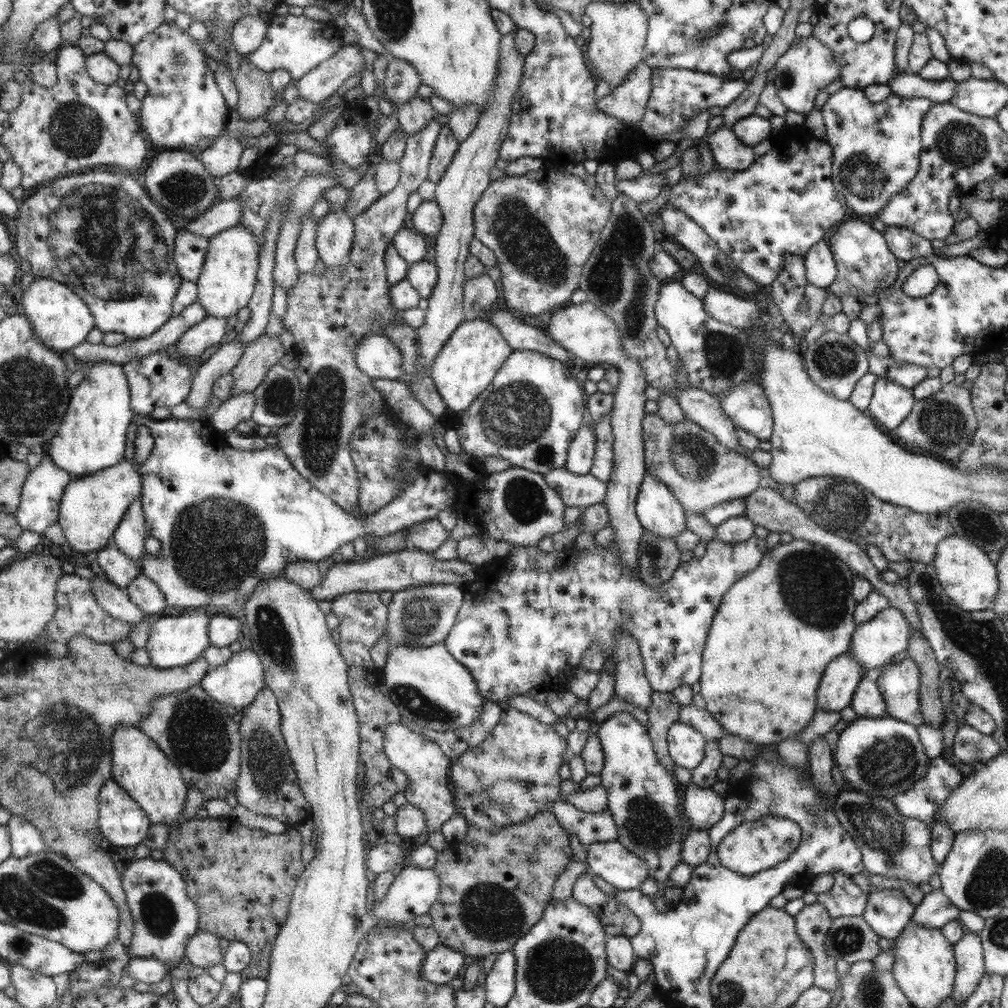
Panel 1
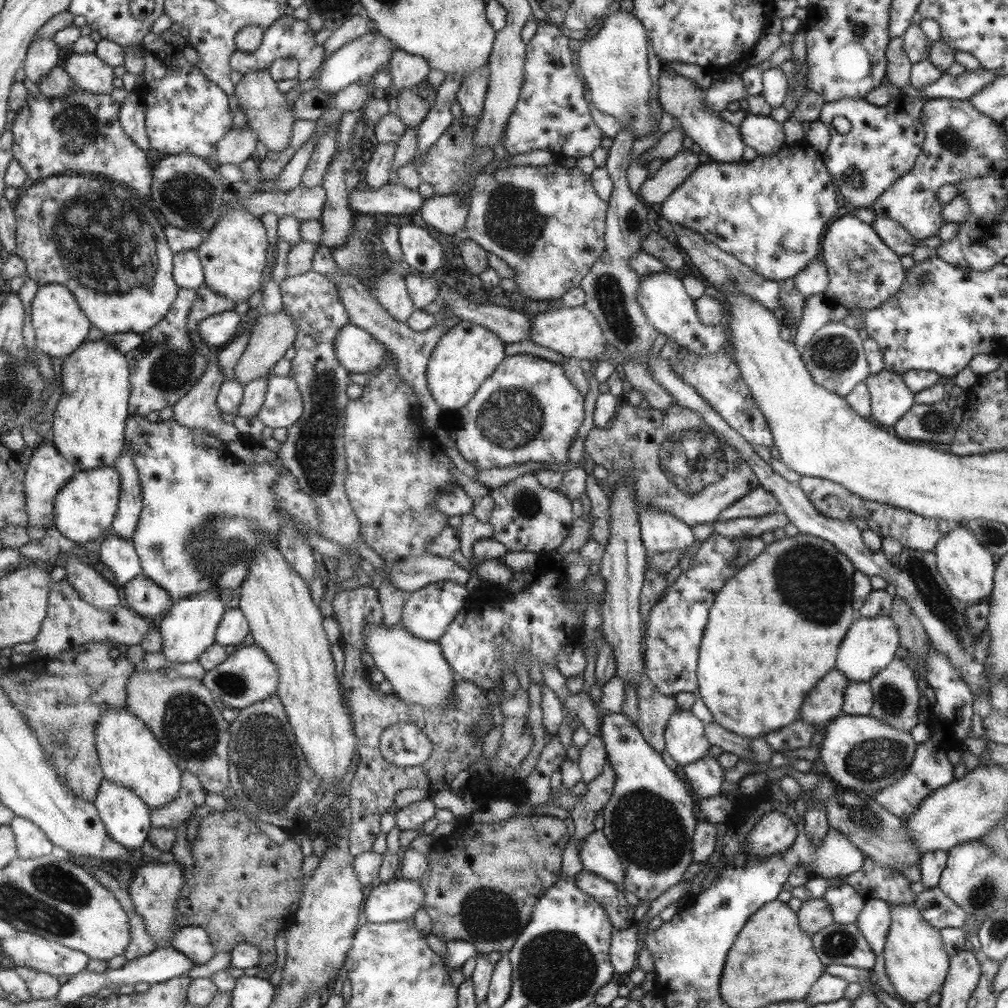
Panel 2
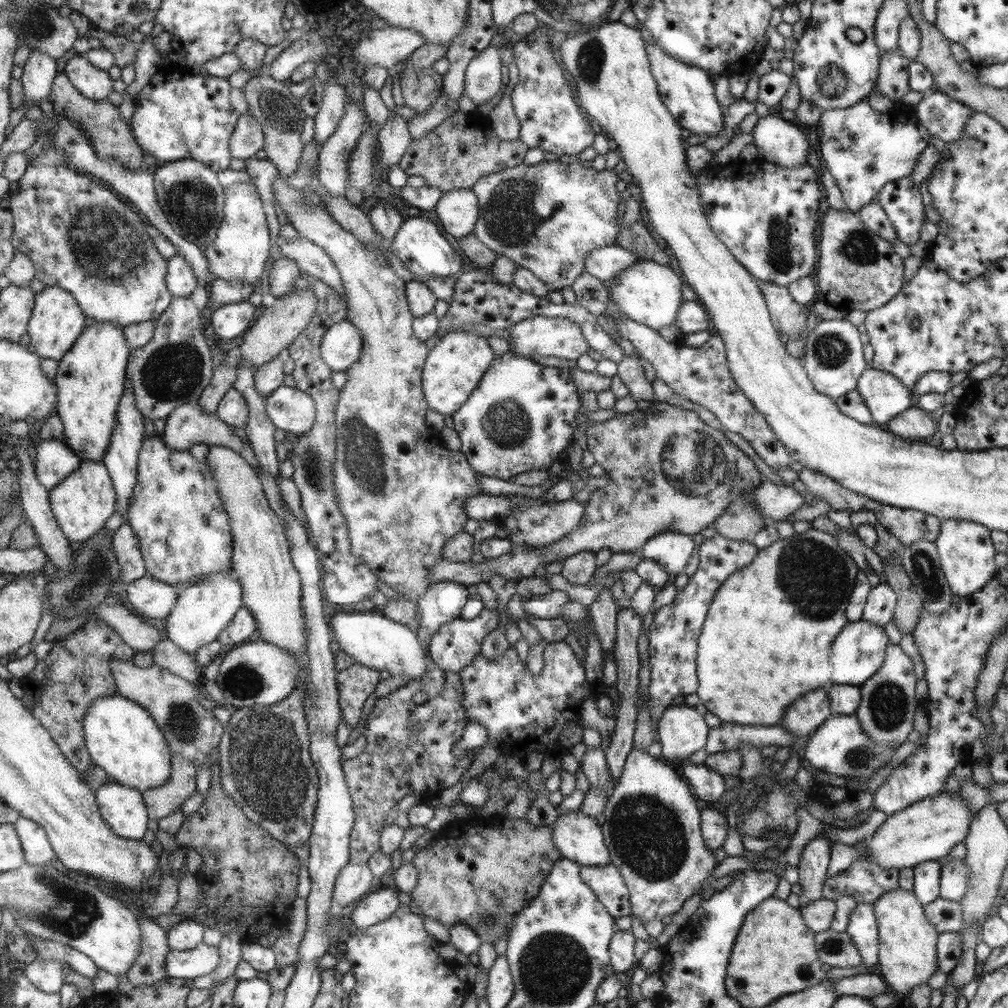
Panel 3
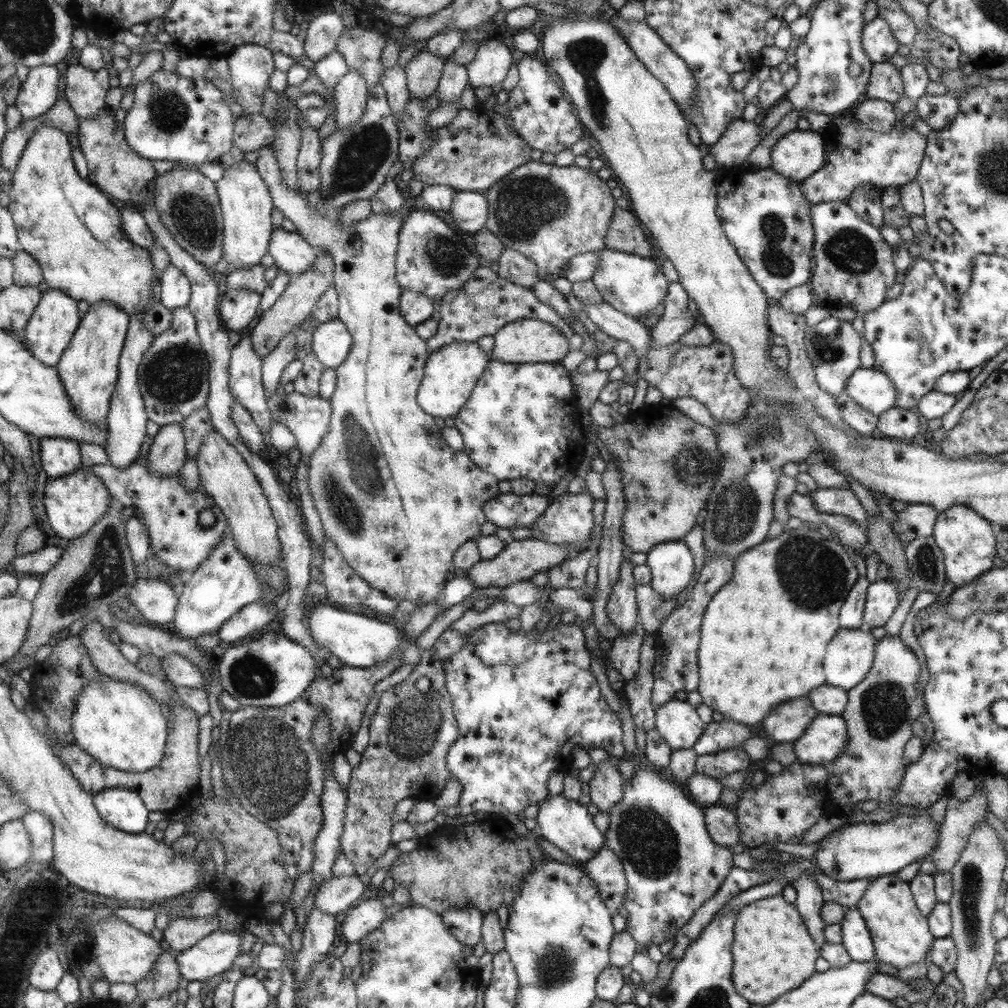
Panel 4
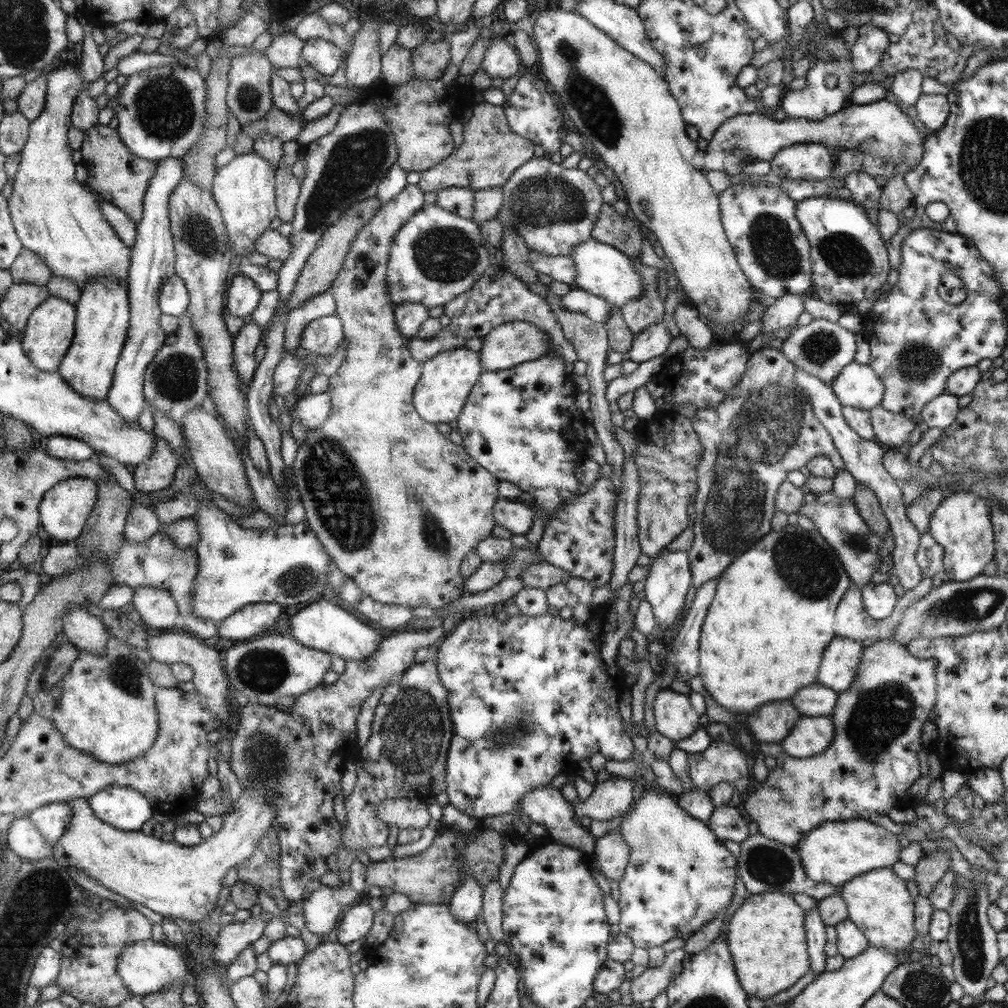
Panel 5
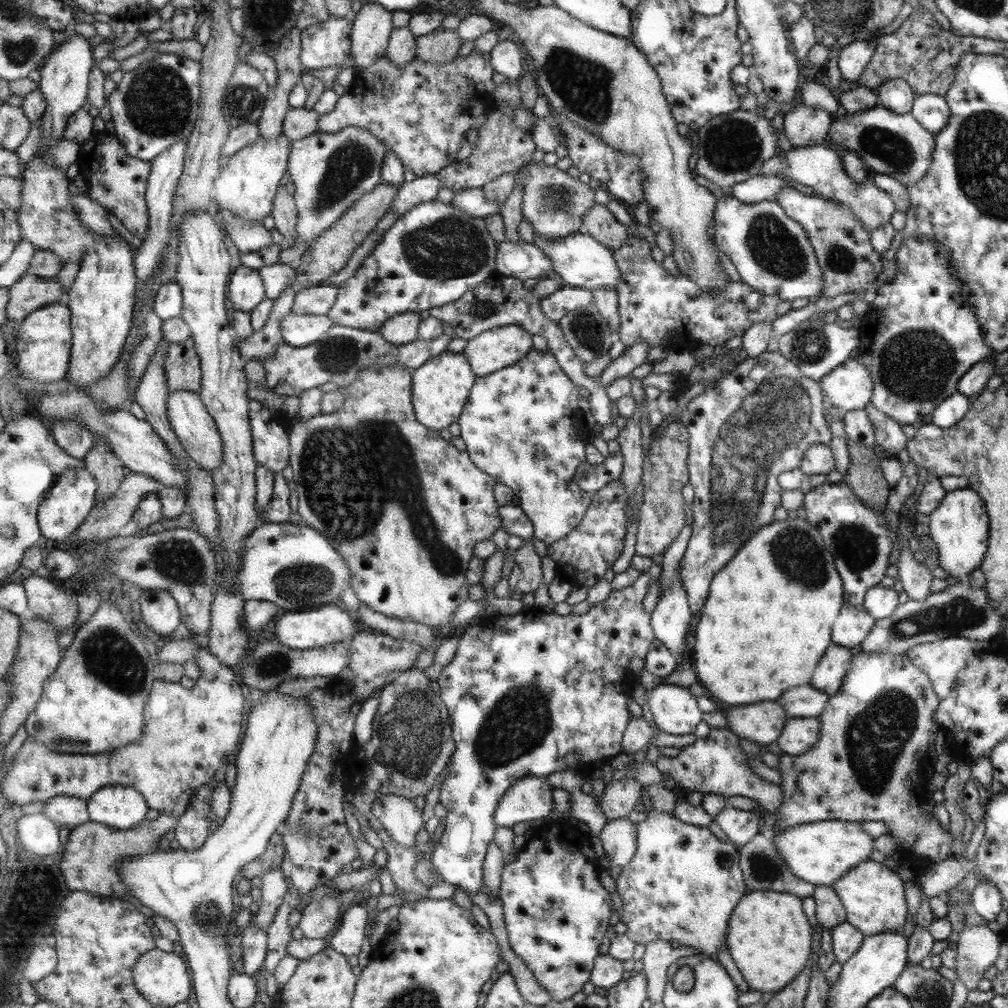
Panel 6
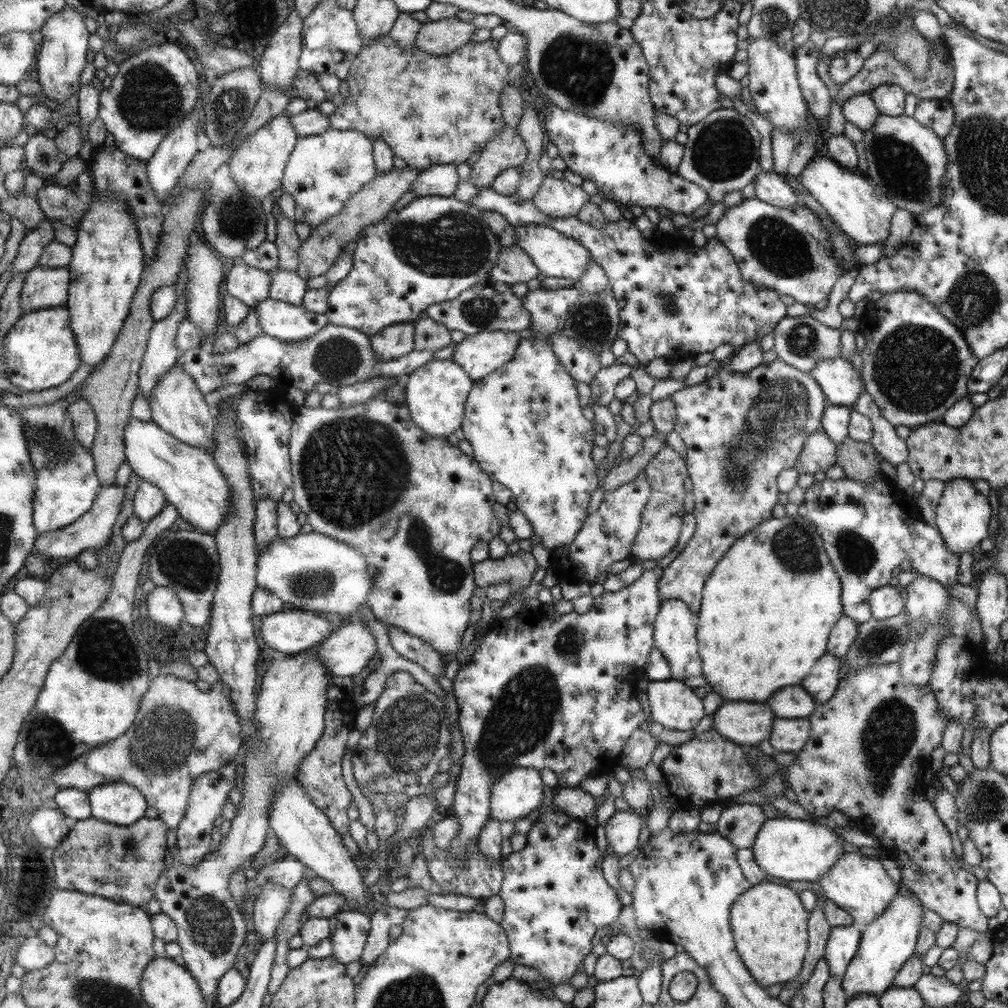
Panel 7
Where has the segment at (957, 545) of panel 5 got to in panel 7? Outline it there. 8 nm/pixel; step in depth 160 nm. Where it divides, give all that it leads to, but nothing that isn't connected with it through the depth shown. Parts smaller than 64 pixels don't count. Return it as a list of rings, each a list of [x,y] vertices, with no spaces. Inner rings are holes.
[[[966,478],[949,479],[944,482],[944,490],[935,505],[935,526],[940,531],[948,549],[959,556],[961,552],[971,552],[987,536],[987,522],[991,518],[991,506],[987,498],[981,496]]]

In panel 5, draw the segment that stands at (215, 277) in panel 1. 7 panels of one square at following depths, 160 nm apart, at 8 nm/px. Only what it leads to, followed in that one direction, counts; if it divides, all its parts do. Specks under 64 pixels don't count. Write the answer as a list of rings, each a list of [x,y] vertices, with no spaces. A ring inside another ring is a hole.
[[[255,150],[252,153],[236,155],[217,172],[212,191],[213,199],[221,208],[234,252],[242,260],[257,254],[257,242],[261,234],[269,230],[271,222],[278,216],[276,187],[277,173],[273,163]]]

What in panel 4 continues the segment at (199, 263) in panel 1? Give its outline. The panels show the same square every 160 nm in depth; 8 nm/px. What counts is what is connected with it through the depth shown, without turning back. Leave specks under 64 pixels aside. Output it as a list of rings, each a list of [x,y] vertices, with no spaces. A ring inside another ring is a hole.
[[[172,264],[160,278],[160,300],[171,311],[188,307],[192,297],[192,282]]]

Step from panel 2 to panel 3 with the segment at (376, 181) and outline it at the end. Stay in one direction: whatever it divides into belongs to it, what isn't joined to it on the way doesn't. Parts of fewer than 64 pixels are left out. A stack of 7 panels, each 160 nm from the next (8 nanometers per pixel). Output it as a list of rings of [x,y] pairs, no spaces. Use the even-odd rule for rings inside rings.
[[[392,110],[391,116],[381,129],[380,146],[383,156],[380,166],[384,174],[391,166],[400,165],[402,158],[414,141],[408,121]]]

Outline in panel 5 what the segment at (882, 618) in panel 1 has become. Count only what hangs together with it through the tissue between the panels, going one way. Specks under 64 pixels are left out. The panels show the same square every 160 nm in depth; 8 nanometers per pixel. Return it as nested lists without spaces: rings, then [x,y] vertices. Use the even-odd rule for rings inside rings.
[[[834,636],[824,650],[819,668],[821,674],[817,674],[816,683],[837,693],[847,690],[856,680],[857,668],[860,668],[861,654],[864,653],[860,643]]]

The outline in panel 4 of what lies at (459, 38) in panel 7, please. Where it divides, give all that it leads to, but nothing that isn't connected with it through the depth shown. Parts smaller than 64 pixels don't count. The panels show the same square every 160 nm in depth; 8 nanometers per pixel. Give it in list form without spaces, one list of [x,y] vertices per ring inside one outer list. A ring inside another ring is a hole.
[[[423,51],[409,61],[405,67],[411,96],[426,99],[435,94],[444,75],[445,59],[437,53]]]

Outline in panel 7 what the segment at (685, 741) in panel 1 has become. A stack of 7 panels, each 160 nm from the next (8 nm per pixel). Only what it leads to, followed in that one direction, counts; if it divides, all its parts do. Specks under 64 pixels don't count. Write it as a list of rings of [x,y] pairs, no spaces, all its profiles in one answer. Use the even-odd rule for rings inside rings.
[[[677,680],[649,681],[645,693],[651,718],[667,730],[685,732],[694,729],[705,716],[701,698]]]

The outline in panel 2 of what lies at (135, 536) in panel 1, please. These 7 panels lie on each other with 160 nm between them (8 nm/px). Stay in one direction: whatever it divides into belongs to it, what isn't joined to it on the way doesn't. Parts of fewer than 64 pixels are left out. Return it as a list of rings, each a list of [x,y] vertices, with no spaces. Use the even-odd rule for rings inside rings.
[[[126,440],[125,450],[121,454],[121,458],[114,464],[122,478],[122,489],[120,505],[112,524],[112,534],[131,541],[143,512],[144,494],[140,481],[140,470],[137,468],[131,450],[129,450],[129,445]]]

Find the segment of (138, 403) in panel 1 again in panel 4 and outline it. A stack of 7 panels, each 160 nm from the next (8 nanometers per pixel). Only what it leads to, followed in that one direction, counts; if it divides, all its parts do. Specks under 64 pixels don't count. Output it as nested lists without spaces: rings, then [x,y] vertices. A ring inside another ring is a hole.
[[[184,307],[173,311],[173,323],[169,330],[158,335],[152,349],[145,353],[140,367],[140,389],[144,394],[148,417],[151,421],[165,426],[173,422],[183,422],[196,410],[208,404],[210,395],[210,360],[202,348],[195,315]]]

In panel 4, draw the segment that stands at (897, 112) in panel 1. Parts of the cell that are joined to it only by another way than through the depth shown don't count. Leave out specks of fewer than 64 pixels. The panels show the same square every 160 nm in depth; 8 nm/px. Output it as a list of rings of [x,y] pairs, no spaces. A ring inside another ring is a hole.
[[[847,115],[837,122],[830,123],[825,137],[828,142],[828,161],[825,162],[825,167],[798,183],[804,198],[812,205],[821,202],[847,203],[849,194],[852,194],[857,186],[885,190],[887,187],[897,188],[911,183],[924,156],[925,138],[911,126],[907,127],[907,131],[902,129],[898,132],[892,128],[883,134],[860,128],[856,120]]]

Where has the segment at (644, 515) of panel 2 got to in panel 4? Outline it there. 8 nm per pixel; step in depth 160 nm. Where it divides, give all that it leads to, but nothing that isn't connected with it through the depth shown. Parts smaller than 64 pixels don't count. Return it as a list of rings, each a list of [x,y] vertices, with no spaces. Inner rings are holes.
[[[683,541],[662,542],[646,554],[651,588],[661,598],[679,594],[693,576],[693,558]]]

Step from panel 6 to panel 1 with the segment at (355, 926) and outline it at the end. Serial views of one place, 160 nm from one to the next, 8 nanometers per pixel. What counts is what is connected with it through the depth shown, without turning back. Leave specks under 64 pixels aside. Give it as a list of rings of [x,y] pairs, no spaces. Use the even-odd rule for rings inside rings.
[[[407,864],[396,876],[395,882],[389,887],[386,895],[380,901],[375,901],[371,912],[381,920],[413,923],[417,916],[429,914],[432,906],[439,898],[440,890],[440,878],[434,868],[425,869],[414,864]]]

